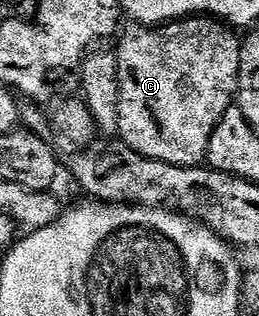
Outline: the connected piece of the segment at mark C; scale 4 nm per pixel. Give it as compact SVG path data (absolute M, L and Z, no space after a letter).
M186 17L180 21L174 21L164 25L130 25L124 28L120 36L121 44L115 47L117 56L117 80L121 96L119 97L119 138L122 143L135 149L144 159L163 161L167 165L176 167L200 167L206 162L209 153L211 135L215 133L215 127L227 113L229 107L234 106L239 85L239 65L241 64L242 36L228 22L216 17Z

